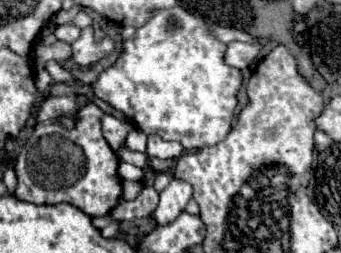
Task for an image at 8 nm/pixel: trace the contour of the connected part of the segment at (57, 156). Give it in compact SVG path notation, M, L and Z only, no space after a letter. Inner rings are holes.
M48 95L38 109L38 123L26 143L20 147L16 157L16 199L36 203L36 205L56 205L70 203L84 211L88 217L106 215L116 207L122 185L118 177L118 155L110 149L102 137L102 117L104 111L94 103L84 103L74 113L74 105L80 95ZM60 117L72 117L74 127L66 129Z

